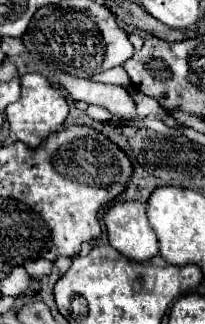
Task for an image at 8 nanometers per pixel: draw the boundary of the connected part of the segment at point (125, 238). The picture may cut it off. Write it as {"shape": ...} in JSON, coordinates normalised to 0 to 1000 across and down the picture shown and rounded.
{"shape":[[[673,620],[556,627],[507,657],[537,756],[654,806],[771,787],[771,738],[712,676],[712,639]]]}

